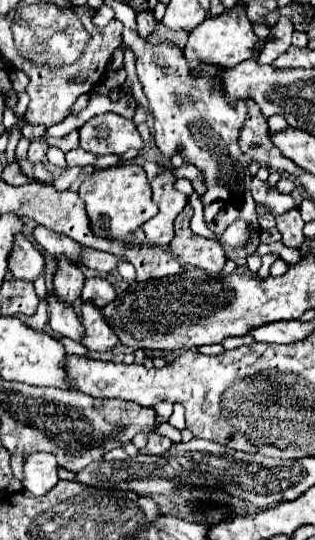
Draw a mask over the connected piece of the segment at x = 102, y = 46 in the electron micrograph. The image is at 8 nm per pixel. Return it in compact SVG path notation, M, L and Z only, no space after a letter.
M118 20L110 22L106 28L96 30L92 34L90 46L86 48L86 54L74 66L64 66L64 68L36 68L36 66L26 64L26 60L20 60L16 68L18 70L24 70L26 76L30 78L30 82L26 86L26 94L30 96L30 104L28 104L28 110L26 110L26 116L24 118L30 124L44 124L44 126L52 126L52 124L62 122L68 116L68 110L70 110L72 102L80 94L90 92L98 84L100 76L104 74L104 70L108 66L108 52L112 52L116 48L116 42L122 42L120 30L122 30L122 24Z

